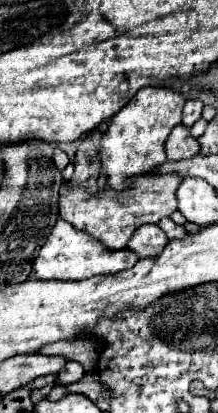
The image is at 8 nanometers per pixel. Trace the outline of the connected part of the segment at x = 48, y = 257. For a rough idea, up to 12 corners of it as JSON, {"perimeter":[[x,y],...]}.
{"perimeter":[[61,217],[33,263],[37,279],[81,281],[133,267]]}

